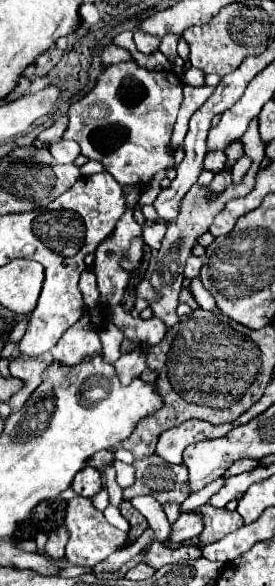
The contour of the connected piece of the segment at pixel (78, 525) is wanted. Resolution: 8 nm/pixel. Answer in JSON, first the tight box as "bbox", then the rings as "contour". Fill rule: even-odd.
{"bbox":[66,496,128,568],"contour":[[[76,496],[68,502],[66,508],[66,528],[68,528],[68,544],[66,544],[66,560],[74,566],[88,566],[94,568],[98,562],[106,560],[112,552],[116,552],[116,548],[120,548],[128,534],[114,528],[110,522],[106,522],[104,514],[92,506],[90,498],[84,496]]]}

